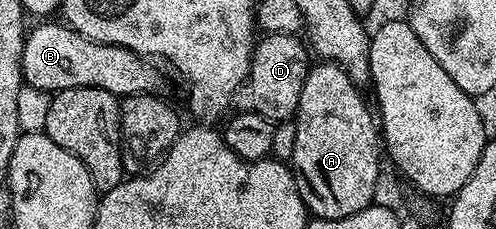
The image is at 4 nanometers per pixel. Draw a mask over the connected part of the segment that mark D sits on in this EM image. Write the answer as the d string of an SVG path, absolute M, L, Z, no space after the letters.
M271 33L262 38L254 46L249 68L247 90L253 100L251 109L274 123L288 121L297 116L299 95L303 95L303 83L311 68L311 53L306 42L291 33Z

